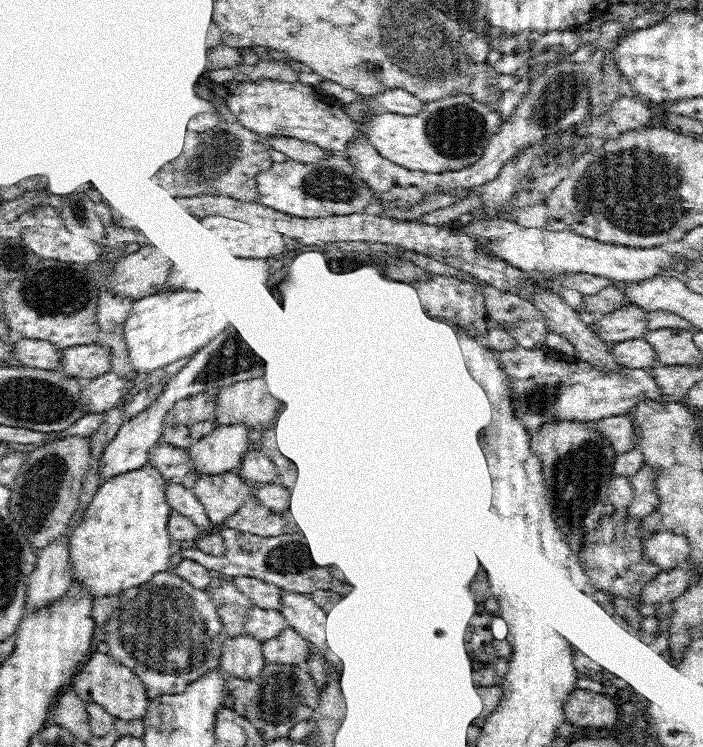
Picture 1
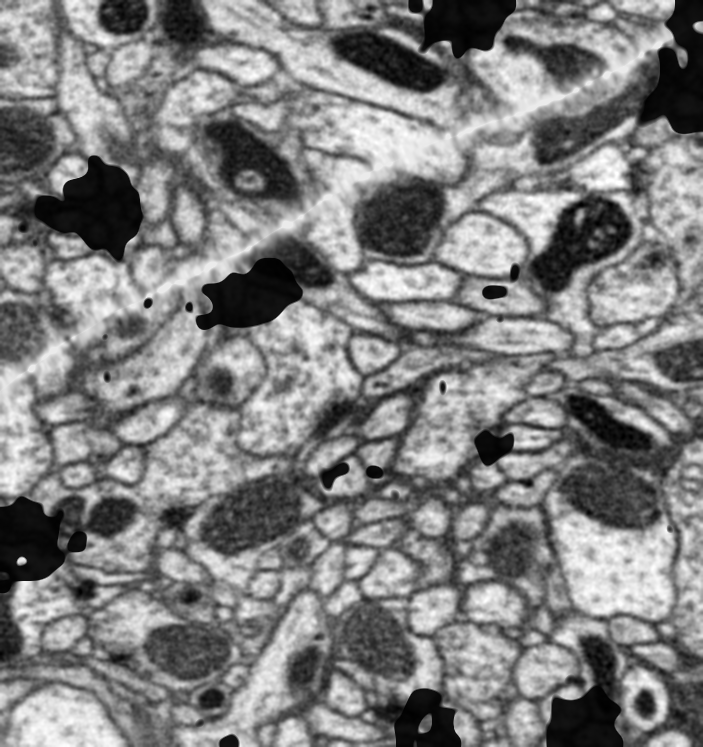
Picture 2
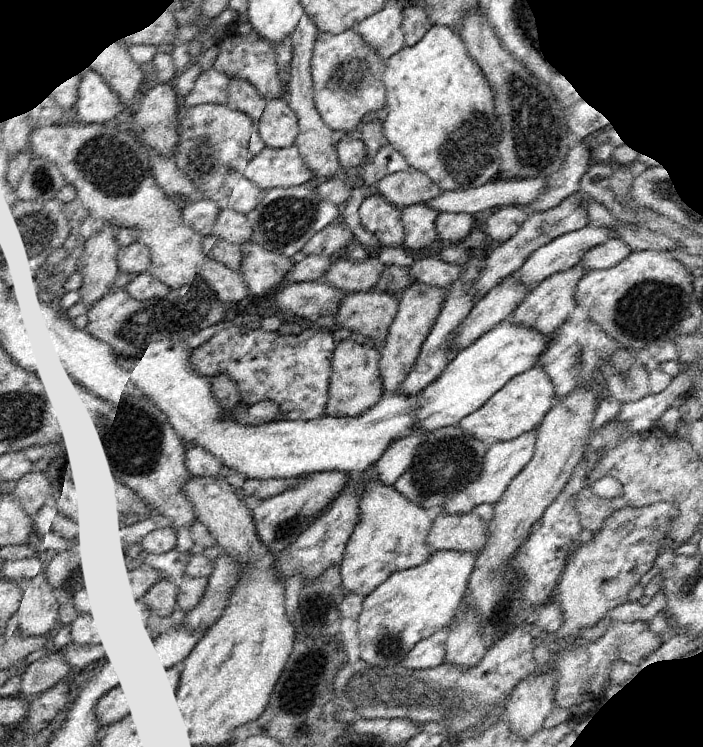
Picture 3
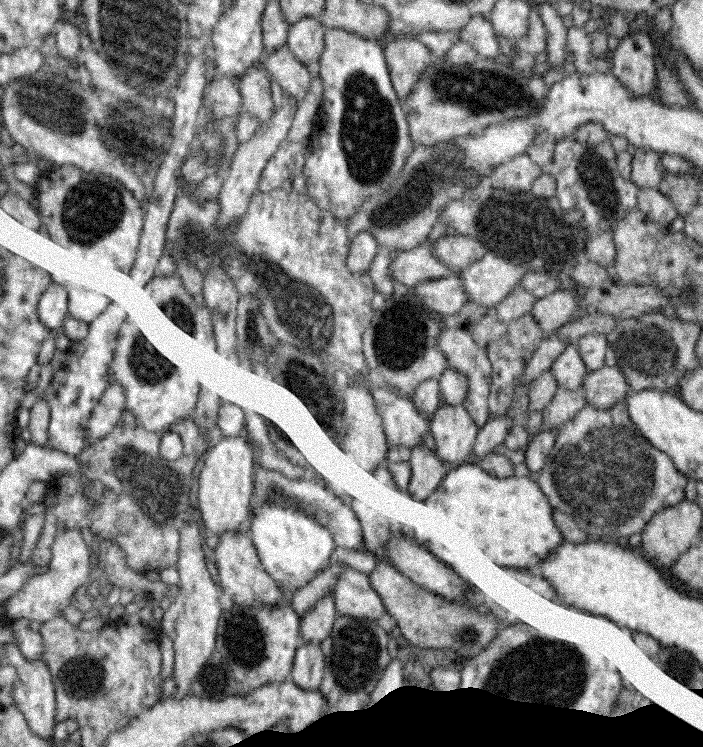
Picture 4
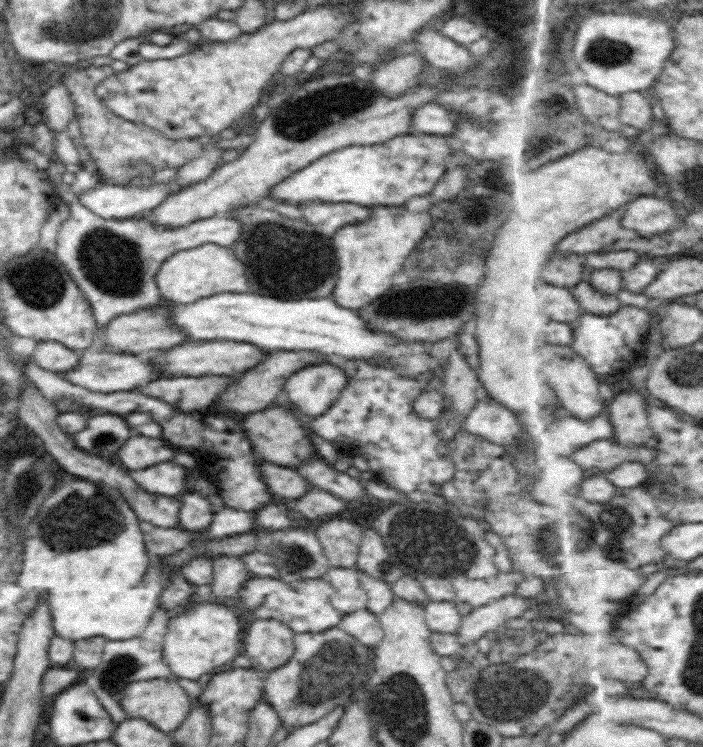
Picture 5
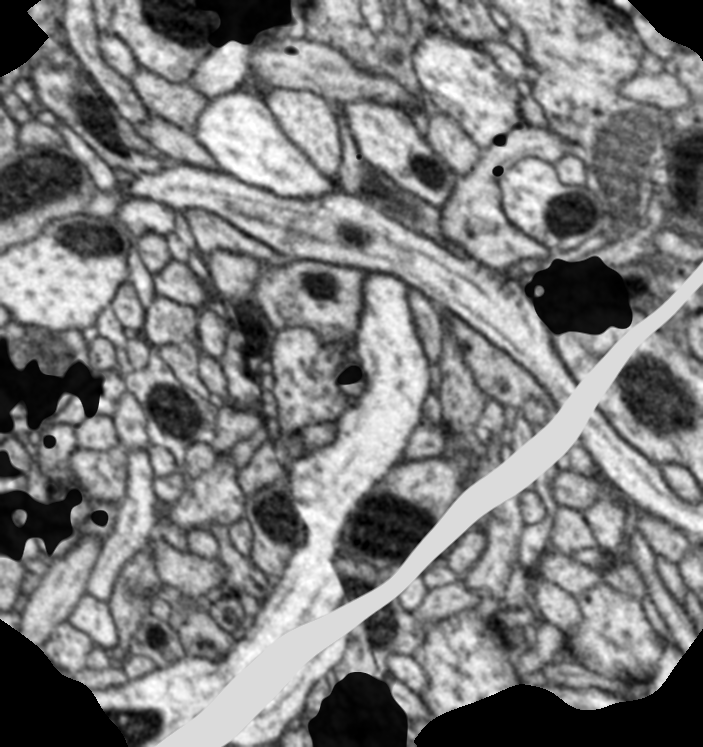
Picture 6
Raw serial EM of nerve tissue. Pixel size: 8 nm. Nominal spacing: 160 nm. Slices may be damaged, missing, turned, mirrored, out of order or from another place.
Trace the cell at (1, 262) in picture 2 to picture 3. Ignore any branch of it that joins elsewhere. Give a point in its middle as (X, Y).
(34, 608)

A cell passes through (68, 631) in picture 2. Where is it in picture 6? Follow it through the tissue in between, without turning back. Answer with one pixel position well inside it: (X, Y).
(299, 746)

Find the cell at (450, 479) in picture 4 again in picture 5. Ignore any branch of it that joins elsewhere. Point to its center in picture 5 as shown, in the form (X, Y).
(85, 553)

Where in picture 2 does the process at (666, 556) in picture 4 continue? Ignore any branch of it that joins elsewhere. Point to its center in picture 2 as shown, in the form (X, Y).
(543, 667)

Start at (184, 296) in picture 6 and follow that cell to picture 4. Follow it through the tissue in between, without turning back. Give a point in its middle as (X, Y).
(405, 426)

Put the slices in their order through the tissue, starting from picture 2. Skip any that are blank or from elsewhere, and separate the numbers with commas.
2, 5, 3, 6, 1, 4

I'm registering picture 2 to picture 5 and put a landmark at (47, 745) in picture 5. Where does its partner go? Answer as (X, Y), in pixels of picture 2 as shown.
(665, 724)

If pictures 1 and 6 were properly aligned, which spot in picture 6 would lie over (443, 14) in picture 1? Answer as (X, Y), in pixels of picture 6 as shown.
(668, 138)

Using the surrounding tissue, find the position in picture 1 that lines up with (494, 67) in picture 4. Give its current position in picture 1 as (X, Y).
(605, 531)

